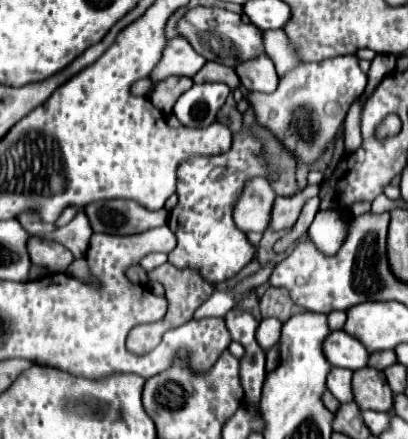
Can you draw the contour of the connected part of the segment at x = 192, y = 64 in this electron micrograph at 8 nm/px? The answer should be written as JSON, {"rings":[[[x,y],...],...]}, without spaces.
{"rings":[[[176,37],[168,41],[168,49],[164,49],[164,57],[160,59],[160,65],[156,65],[156,73],[152,75],[152,81],[158,83],[164,77],[170,75],[188,75],[194,77],[204,67],[206,59],[198,55],[192,45],[184,37]]]}

